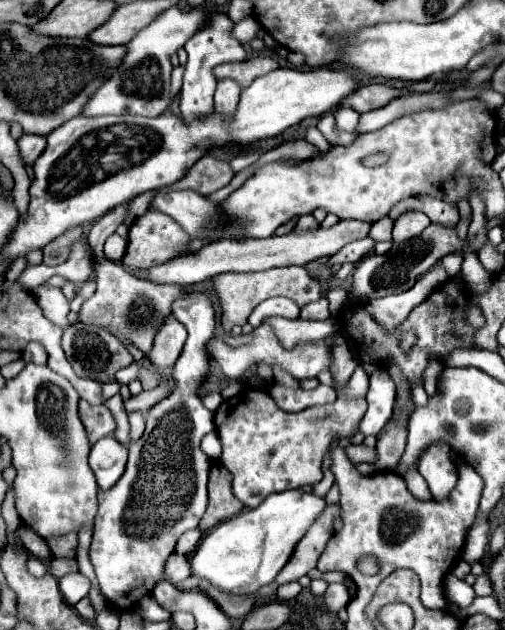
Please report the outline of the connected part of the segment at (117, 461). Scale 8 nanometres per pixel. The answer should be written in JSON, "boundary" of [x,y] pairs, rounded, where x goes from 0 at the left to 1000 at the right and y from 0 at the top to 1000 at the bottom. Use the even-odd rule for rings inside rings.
{"boundary":[[[222,690],[194,697],[178,710],[178,741],[190,754],[198,776],[218,776],[238,757],[250,741],[253,713],[234,703]]]}

